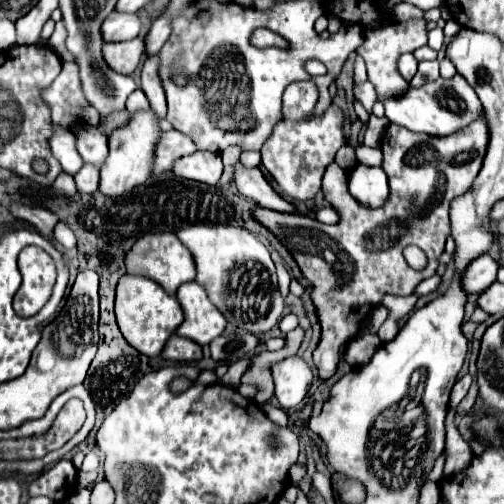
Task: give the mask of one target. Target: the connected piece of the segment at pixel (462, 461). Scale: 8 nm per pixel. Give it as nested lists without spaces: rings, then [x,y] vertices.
[[[451,408],[449,414],[447,414],[447,440],[445,440],[445,474],[451,476],[451,474],[457,474],[461,472],[463,468],[469,466],[473,454],[471,454],[471,448],[469,444],[461,438],[459,430],[455,428],[453,424],[453,416],[455,416],[455,410]]]

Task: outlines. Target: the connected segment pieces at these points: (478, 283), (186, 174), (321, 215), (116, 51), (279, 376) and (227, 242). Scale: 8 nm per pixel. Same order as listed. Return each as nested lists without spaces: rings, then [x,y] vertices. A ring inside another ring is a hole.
[[[489,254],[479,256],[475,262],[469,264],[465,276],[463,276],[463,288],[469,294],[479,294],[485,288],[489,288],[497,280],[499,262],[491,258]]]
[[[193,152],[183,156],[175,162],[173,174],[179,178],[203,182],[203,184],[217,184],[223,174],[223,162],[219,154],[213,152]]]
[[[325,206],[317,212],[317,220],[323,222],[323,224],[337,224],[339,222],[339,214],[331,208],[331,206]]]
[[[141,38],[125,40],[125,42],[109,42],[103,44],[103,58],[111,70],[119,74],[131,74],[145,54],[145,42]]]
[[[289,356],[273,364],[275,380],[275,398],[283,410],[291,410],[307,396],[307,390],[313,380],[313,372],[301,356]]]
[[[229,224],[187,226],[175,232],[195,258],[195,282],[207,290],[207,296],[227,322],[239,330],[263,334],[283,318],[283,298],[277,288],[275,264],[269,250],[245,228]]]

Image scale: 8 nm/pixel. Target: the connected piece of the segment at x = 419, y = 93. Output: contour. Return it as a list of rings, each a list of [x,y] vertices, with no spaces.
[[[459,74],[449,80],[439,78],[435,82],[427,82],[421,88],[409,88],[403,96],[387,98],[383,104],[385,116],[393,124],[399,124],[411,132],[425,132],[431,136],[449,136],[455,130],[461,130],[463,126],[475,122],[475,118],[479,118],[483,112],[475,90]]]

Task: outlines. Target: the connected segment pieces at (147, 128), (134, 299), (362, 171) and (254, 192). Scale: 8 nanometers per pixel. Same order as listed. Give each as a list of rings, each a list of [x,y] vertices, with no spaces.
[[[137,112],[131,116],[129,124],[115,130],[109,136],[109,156],[105,166],[101,168],[101,194],[109,198],[119,198],[125,192],[131,192],[133,188],[141,186],[151,176],[153,166],[153,150],[159,142],[159,126],[157,116],[153,112]]]
[[[121,276],[115,294],[115,316],[123,338],[141,354],[159,356],[169,336],[183,322],[183,310],[175,296],[169,296],[157,282],[143,276]]]
[[[355,164],[347,172],[347,186],[349,194],[367,208],[379,208],[387,202],[389,184],[383,168],[373,168],[365,164]]]
[[[241,162],[235,164],[235,182],[243,196],[255,200],[259,206],[277,210],[277,212],[295,212],[295,204],[287,202],[283,196],[279,196],[271,182],[265,178],[265,174],[259,168],[245,168]]]

